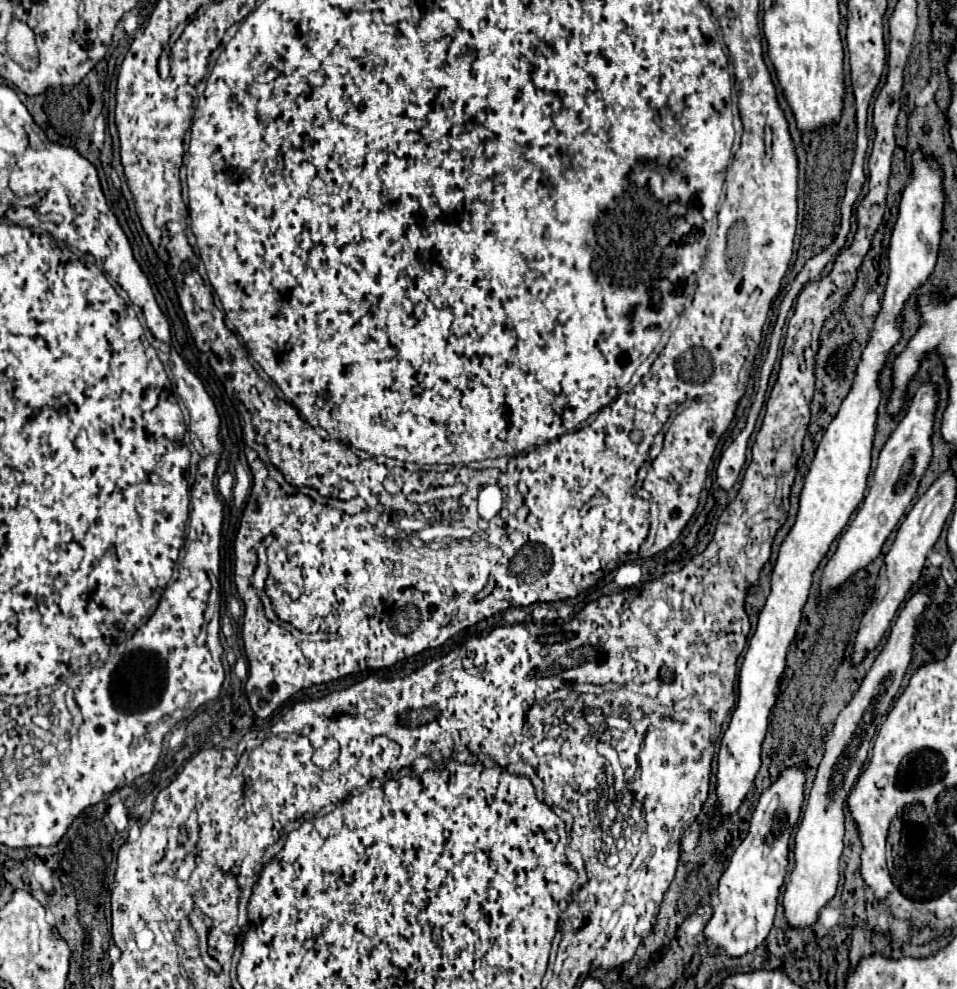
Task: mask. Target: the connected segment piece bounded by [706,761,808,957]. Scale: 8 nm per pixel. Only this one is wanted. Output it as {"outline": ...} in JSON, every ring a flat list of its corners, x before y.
{"outline":[[798,761,796,765,782,769,778,779,760,795,750,819,748,835,734,851,728,869,718,881,718,905,714,907,714,915,706,925,706,939,712,953,740,957,754,951,768,937,778,907,780,887,784,885,788,869,790,833,800,819,806,771,806,761]]}

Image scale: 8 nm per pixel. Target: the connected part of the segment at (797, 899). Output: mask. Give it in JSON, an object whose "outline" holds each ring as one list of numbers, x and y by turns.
{"outline":[[932,585,920,589,916,595,912,595,906,601,902,613,898,615,886,639,884,649,876,657,874,665,864,677,854,699,838,715,832,737,826,743,826,753,818,767,818,775,814,779,814,787,808,795,808,803,806,803,806,809,804,809,804,815,802,815,802,821,796,833,794,871,786,883,786,893,784,893,784,917,792,927,812,925,818,919,818,911,836,893,836,885,840,877,838,863,840,863,842,839,844,839,844,803,860,775,864,759,868,757,870,739,876,733,876,723,880,723,884,713,888,713,888,707,900,689,902,677,912,657,916,625,920,621,920,615,930,603,930,589]]}

